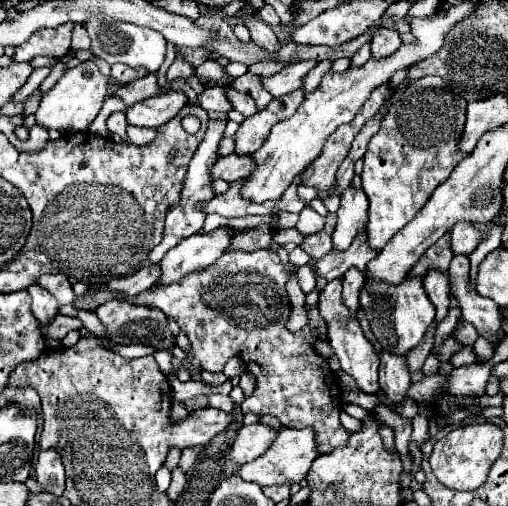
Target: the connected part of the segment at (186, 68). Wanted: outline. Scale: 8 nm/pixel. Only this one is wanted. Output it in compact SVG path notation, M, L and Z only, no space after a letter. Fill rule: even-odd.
M176 55L176 59L174 59L174 63L170 65L170 69L168 69L168 81L174 81L174 79L186 79L186 77L190 77L194 73L194 67L182 57L182 55Z

